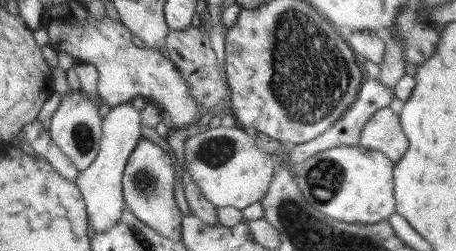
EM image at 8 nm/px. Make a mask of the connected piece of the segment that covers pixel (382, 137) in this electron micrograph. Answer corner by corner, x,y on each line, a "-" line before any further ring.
390,106
382,107
362,128
359,145
365,149
381,151
393,162
398,161
409,146
399,115

